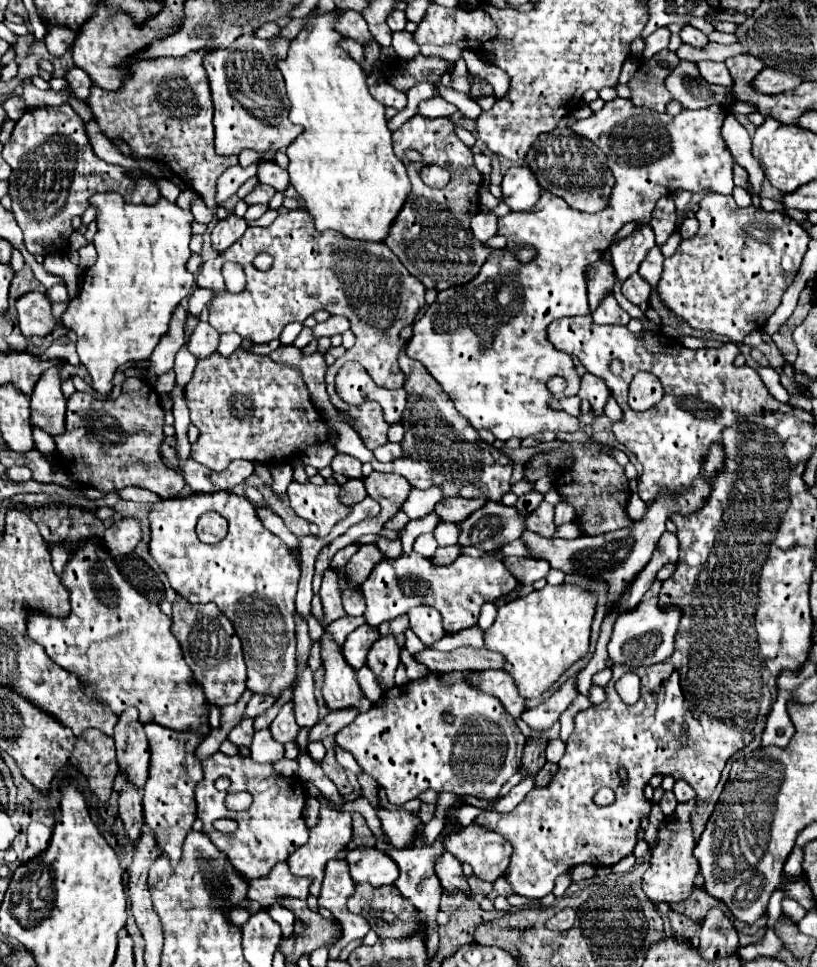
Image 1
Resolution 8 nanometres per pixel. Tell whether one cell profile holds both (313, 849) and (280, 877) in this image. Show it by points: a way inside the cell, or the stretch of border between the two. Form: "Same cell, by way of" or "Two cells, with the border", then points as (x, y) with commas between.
Two cells, with the border (286, 862), (288, 863), (289, 871), (293, 875), (296, 875), (297, 877), (311, 877), (311, 879), (313, 879), (313, 882), (309, 887), (310, 894)

